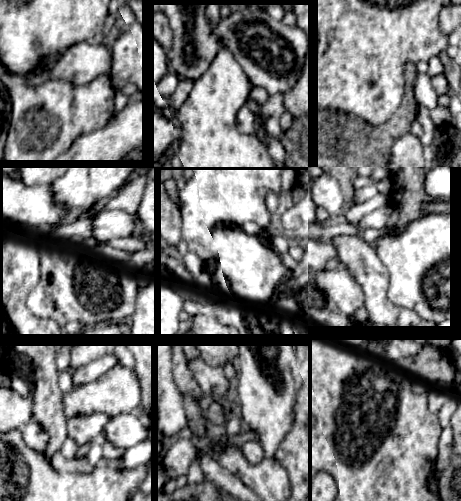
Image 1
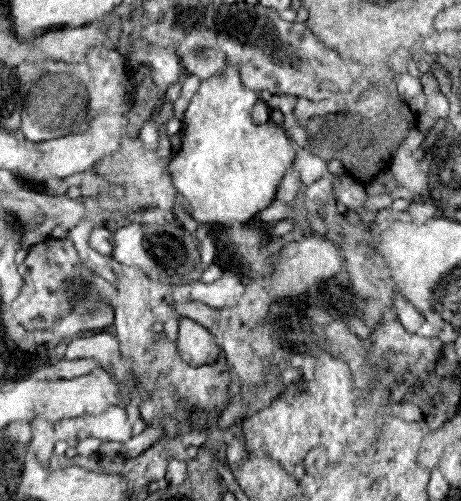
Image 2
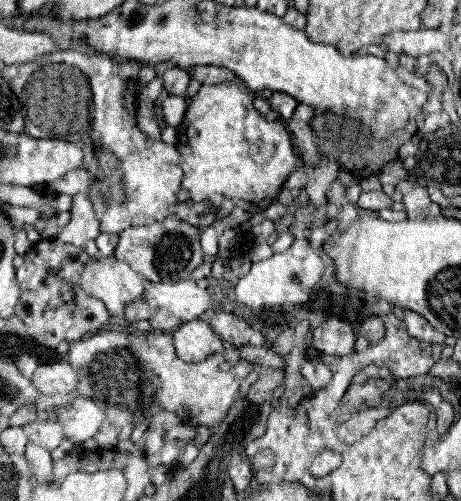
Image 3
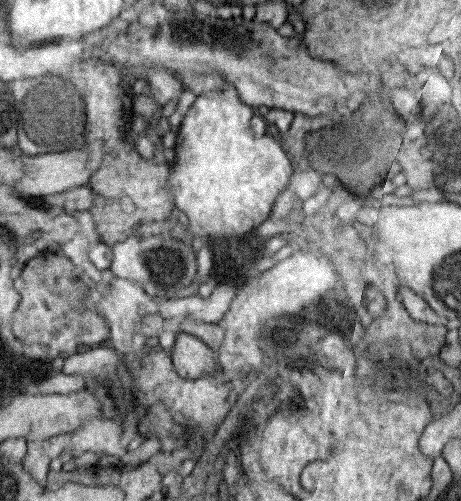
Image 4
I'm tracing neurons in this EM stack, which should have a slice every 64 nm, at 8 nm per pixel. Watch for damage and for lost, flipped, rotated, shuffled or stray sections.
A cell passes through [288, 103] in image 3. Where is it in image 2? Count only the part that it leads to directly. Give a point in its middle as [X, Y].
[286, 105]

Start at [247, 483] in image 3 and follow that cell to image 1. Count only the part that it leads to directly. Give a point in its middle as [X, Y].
[253, 452]

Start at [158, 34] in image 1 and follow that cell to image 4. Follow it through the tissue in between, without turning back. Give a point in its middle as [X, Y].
[155, 13]

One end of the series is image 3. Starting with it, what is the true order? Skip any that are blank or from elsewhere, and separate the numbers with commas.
3, 4, 2, 1

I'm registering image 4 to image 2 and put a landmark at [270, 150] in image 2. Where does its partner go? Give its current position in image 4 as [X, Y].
[266, 164]

